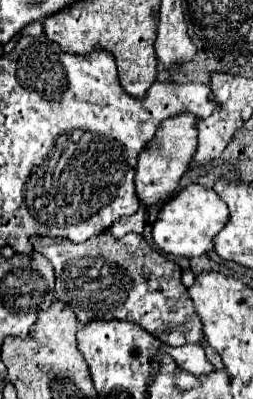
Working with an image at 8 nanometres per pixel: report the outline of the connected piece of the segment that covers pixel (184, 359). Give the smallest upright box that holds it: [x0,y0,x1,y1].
[163,343,213,375]

